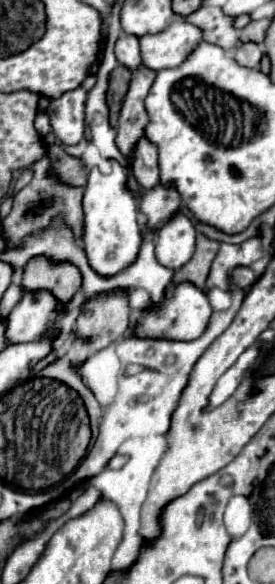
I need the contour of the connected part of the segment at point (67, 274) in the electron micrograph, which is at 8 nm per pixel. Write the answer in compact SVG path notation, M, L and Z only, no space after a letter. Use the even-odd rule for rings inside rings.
M40 257L26 265L22 289L48 289L50 293L56 293L60 297L60 309L64 311L68 303L74 299L74 295L80 291L80 271L70 263L52 265L48 259Z

